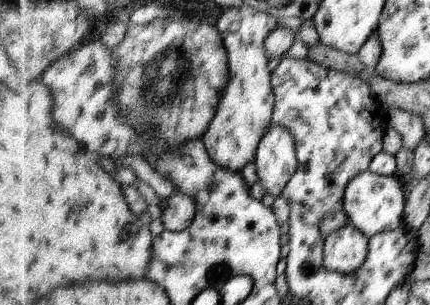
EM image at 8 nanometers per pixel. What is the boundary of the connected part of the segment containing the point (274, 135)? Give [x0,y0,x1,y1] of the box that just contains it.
[256,123,298,198]

